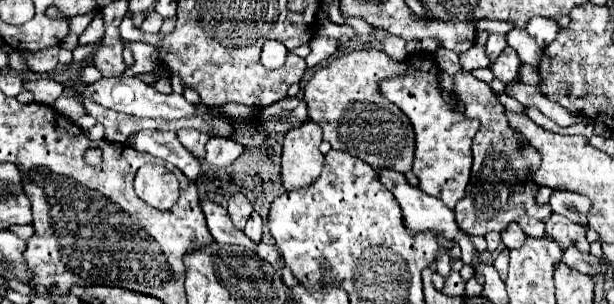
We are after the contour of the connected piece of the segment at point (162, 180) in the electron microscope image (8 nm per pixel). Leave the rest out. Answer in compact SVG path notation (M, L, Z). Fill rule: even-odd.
M145 164L135 174L135 192L147 204L167 210L179 198L179 180L163 164Z

